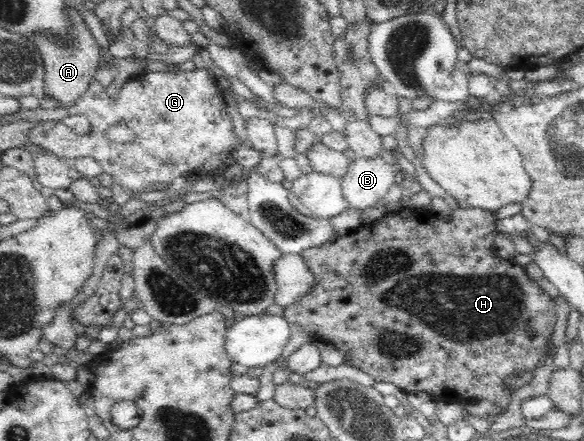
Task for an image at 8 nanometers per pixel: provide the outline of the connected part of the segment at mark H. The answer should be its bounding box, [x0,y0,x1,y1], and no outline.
[284,205,556,412]

